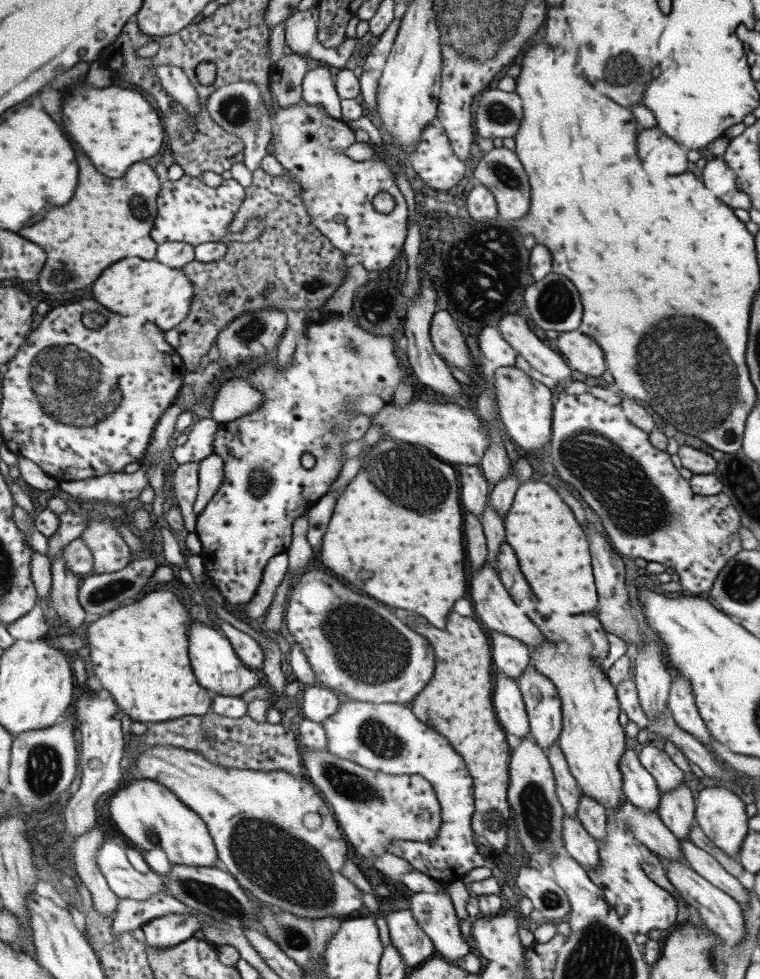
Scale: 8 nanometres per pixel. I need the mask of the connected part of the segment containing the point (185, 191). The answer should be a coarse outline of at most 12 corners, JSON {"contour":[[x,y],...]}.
{"contour":[[184,175],[164,182],[152,240],[236,241],[230,224],[245,198]]}

